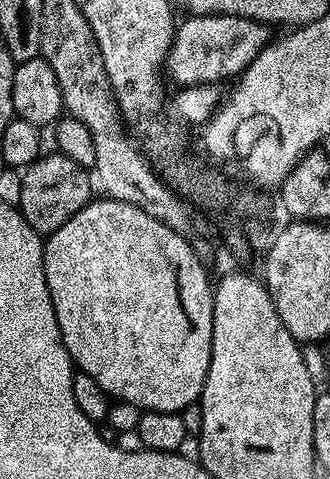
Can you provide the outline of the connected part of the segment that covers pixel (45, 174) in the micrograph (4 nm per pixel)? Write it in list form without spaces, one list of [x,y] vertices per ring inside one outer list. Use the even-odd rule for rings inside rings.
[[[62,154],[54,155],[40,156],[22,173],[23,181],[19,184],[17,207],[29,226],[33,226],[33,230],[40,234],[56,232],[61,226],[65,226],[65,222],[69,222],[69,218],[73,218],[73,214],[77,214],[77,210],[81,210],[93,199],[93,180],[88,169],[73,162],[73,158]]]

